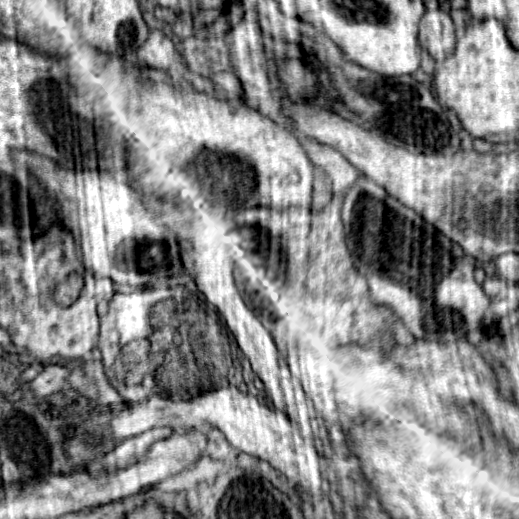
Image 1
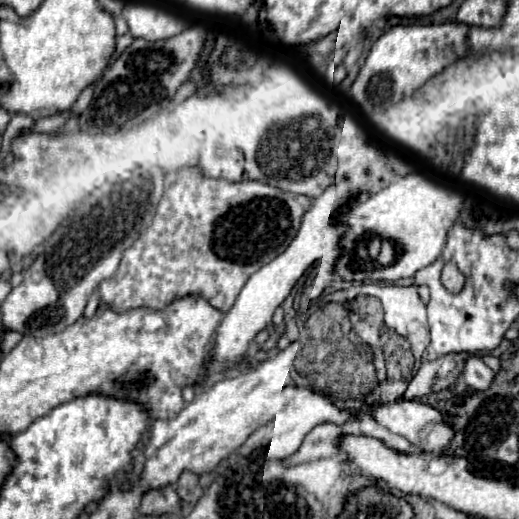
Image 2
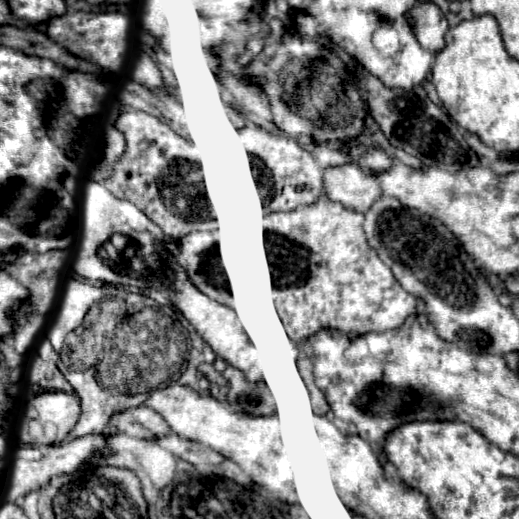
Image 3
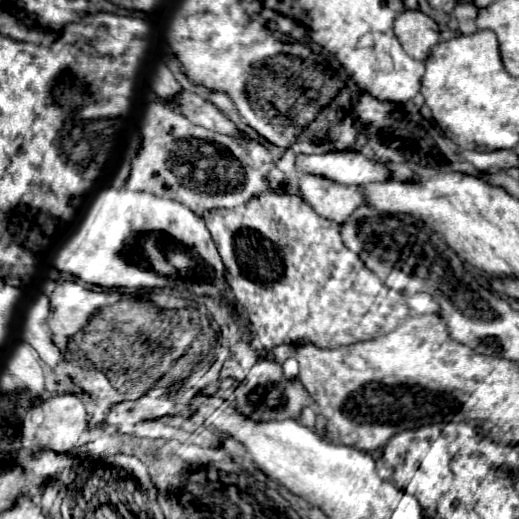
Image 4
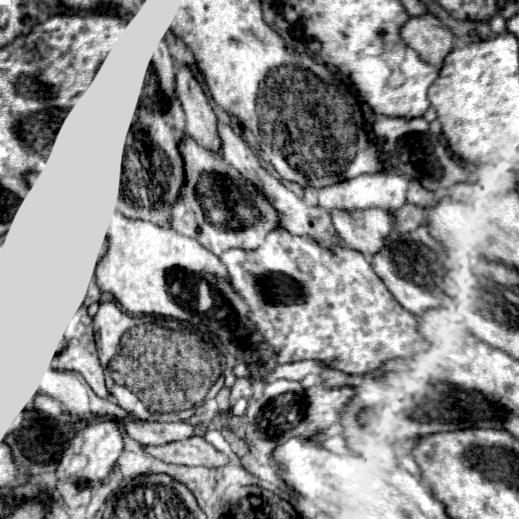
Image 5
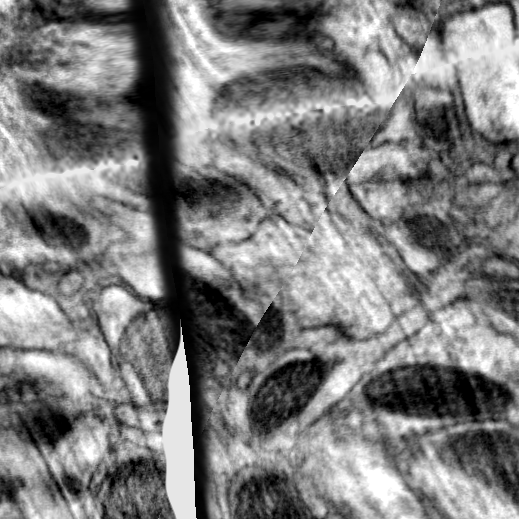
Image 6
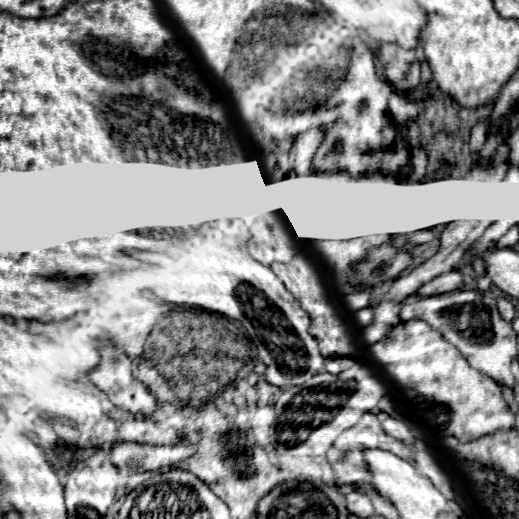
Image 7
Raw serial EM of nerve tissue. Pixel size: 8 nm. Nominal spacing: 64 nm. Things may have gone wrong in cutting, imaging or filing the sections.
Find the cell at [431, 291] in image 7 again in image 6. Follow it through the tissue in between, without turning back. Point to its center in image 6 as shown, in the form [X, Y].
[506, 268]

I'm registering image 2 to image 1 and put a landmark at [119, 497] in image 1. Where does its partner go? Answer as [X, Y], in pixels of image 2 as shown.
[404, 491]

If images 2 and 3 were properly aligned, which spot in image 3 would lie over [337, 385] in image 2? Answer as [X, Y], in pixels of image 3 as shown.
[140, 379]

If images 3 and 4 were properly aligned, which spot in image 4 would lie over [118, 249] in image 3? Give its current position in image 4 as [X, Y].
[133, 245]

